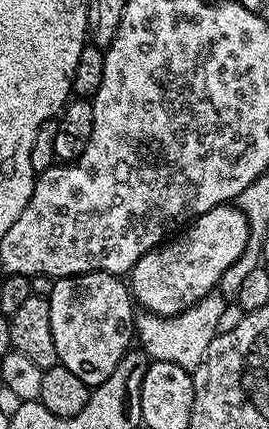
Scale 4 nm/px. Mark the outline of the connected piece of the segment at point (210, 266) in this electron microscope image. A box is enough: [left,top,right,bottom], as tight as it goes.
[129,203,251,317]

